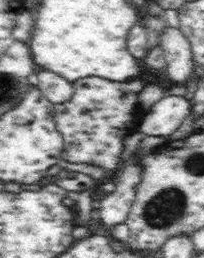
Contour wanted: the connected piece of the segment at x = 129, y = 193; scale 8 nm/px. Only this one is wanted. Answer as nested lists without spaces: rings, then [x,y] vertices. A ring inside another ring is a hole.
[[[135,155],[123,164],[117,176],[110,184],[111,194],[101,199],[101,222],[111,228],[115,224],[123,224],[135,200],[135,186],[141,182],[141,164],[137,163]]]

